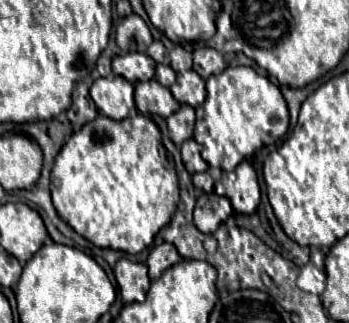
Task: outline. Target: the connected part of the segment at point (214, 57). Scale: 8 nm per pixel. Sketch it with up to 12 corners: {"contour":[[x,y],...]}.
{"contour":[[210,46],[194,50],[194,70],[206,80],[226,68]]}

